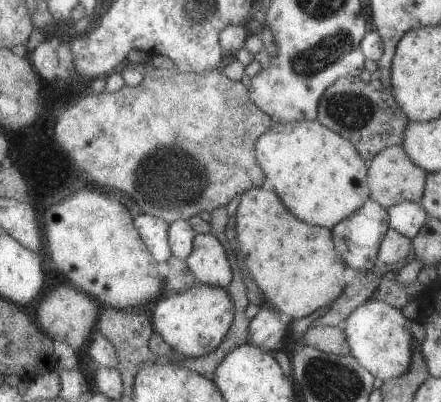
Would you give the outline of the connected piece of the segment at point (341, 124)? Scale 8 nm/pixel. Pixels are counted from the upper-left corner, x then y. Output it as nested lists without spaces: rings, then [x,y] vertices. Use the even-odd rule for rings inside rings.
[[[341,77],[326,88],[319,101],[319,114],[317,120],[333,132],[339,133],[354,144],[358,153],[366,160],[371,161],[373,157],[384,148],[390,146],[402,146],[403,135],[409,119],[404,113],[399,114],[396,108],[396,100],[382,80],[376,79],[370,82],[363,81],[360,77]]]

